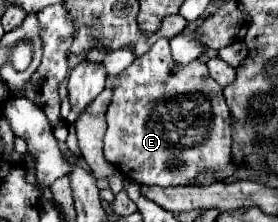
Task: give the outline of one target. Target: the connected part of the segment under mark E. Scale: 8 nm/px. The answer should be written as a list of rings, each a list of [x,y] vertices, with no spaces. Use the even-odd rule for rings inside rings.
[[[160,38],[148,52],[148,56],[142,56],[134,60],[124,72],[118,74],[114,88],[114,98],[110,102],[110,108],[106,112],[108,130],[104,136],[104,158],[114,164],[128,180],[134,180],[144,186],[194,186],[196,176],[200,172],[212,172],[216,182],[224,182],[230,178],[236,169],[230,156],[230,144],[232,144],[232,120],[226,106],[226,100],[222,96],[222,88],[211,78],[204,64],[190,62],[186,66],[176,64],[170,60],[169,40]],[[170,160],[180,160],[182,166],[178,170],[170,170],[166,164]]]

